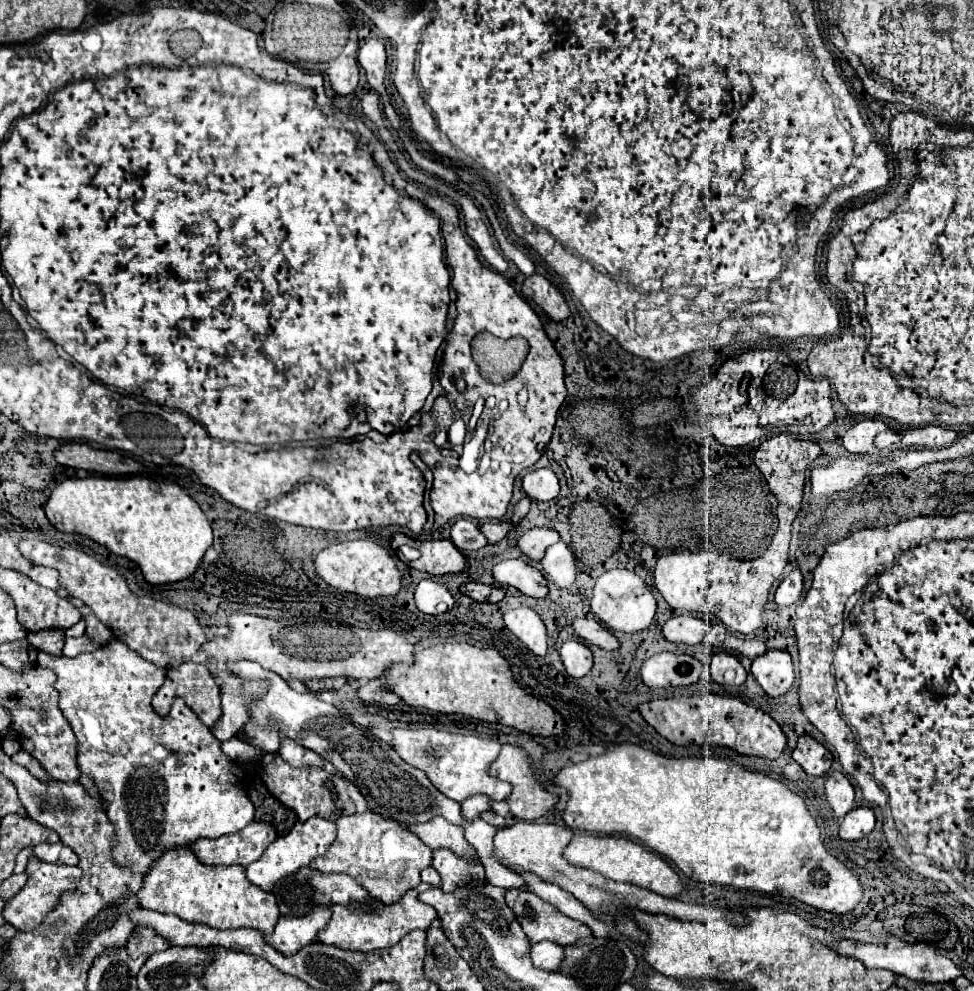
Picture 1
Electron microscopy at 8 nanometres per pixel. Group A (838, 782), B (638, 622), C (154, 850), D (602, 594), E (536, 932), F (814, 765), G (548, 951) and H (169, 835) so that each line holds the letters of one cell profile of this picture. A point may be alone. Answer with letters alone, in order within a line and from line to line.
A
B D
C H
E
F
G

